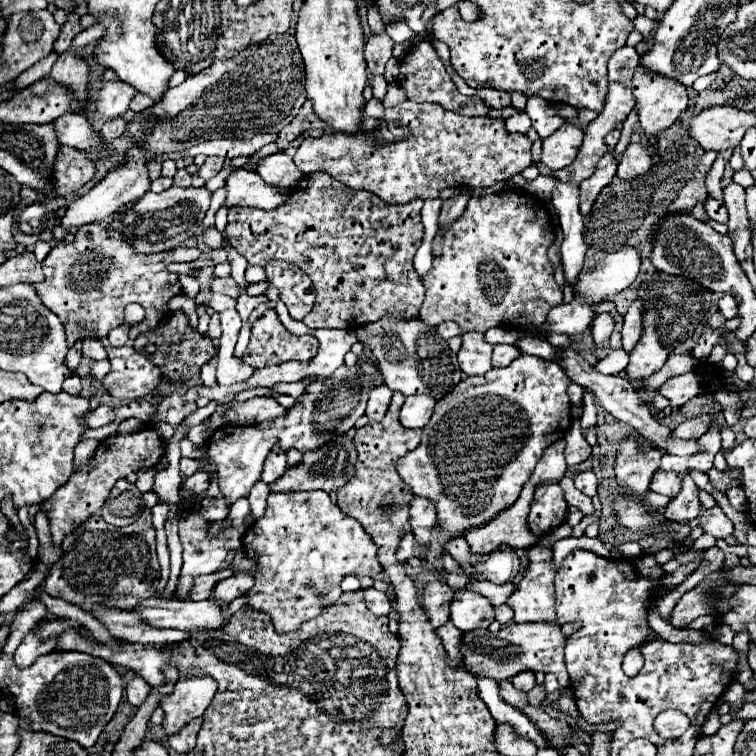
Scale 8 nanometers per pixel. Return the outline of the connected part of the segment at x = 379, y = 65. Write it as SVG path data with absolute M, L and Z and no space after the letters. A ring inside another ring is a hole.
M386 32L382 34L372 34L368 40L366 40L366 64L368 64L368 70L372 74L382 74L384 72L384 66L386 62L390 60L392 56L392 50L394 50L394 42L390 40L390 36Z

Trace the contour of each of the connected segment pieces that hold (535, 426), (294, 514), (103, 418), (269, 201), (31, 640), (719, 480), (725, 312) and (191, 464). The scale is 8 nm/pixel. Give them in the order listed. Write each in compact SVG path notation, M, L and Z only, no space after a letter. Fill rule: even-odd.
M522 354L520 358L516 358L510 366L506 368L492 368L490 372L486 372L486 376L468 376L464 378L450 394L446 394L442 400L436 402L436 410L430 418L430 422L422 428L422 442L418 444L416 450L408 452L404 458L398 460L396 464L396 470L398 474L402 476L402 480L406 482L406 486L410 488L412 494L416 496L422 496L422 498L428 498L434 508L436 508L436 520L438 520L438 526L444 530L444 534L448 538L458 538L458 536L464 536L464 532L472 530L472 528L480 528L484 526L488 520L496 518L502 510L510 508L522 486L526 484L526 480L530 478L536 462L542 458L544 450L548 446L552 446L556 440L564 438L564 434L568 432L570 424L572 424L572 416L570 416L570 398L568 398L568 386L570 386L570 378L564 374L564 370L554 362L554 360L542 360L542 358L536 358L536 356L528 356L528 354Z
M322 490L316 492L292 492L292 494L270 494L268 508L262 518L258 518L244 534L244 552L248 558L260 564L256 570L256 586L250 590L250 608L264 610L272 616L276 630L292 632L300 628L302 622L316 618L324 608L324 600L320 592L338 586L344 576L354 574L358 578L370 576L376 578L382 572L382 564L376 560L376 544L364 532L362 524L350 516L346 516L336 504L332 504L330 496Z
M98 406L96 410L88 410L84 414L84 426L86 428L102 428L110 422L114 422L114 412L110 406Z
M234 170L226 182L226 204L232 206L252 206L260 210L276 210L288 202L288 192L266 184L256 172Z
M30 632L22 644L18 646L16 654L14 654L14 662L18 668L26 668L30 666L38 656L42 654L48 654L48 652L54 652L58 650L58 642L42 642L42 638L34 632Z
M712 468L712 470L708 472L708 476L710 476L712 486L716 486L716 488L720 488L720 490L726 490L726 488L728 488L732 482L740 482L740 470L718 472L716 468Z
M724 296L720 302L718 302L718 310L720 310L720 314L726 318L726 320L730 320L730 318L736 318L738 315L738 304L736 304L736 300L732 298L732 296Z
M182 458L180 460L180 475L183 483L188 479L188 476L192 476L198 470L200 470L200 462L198 460L190 460L190 458Z

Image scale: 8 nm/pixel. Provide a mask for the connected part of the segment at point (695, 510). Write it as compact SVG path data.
M686 474L682 478L682 490L678 492L678 496L666 506L666 514L668 522L680 524L684 520L694 520L702 514L702 504L698 500L698 486L694 484L694 480Z

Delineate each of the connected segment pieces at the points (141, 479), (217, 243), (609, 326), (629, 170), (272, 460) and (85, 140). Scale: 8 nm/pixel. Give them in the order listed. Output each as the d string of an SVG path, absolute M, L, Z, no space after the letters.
M149 468L148 471L137 472L138 478L135 485L140 492L145 493L152 489L154 484L154 474L156 472L155 470L155 468Z
M215 227L203 230L201 236L211 249L220 249L224 246L223 237Z
M604 312L604 314L598 314L592 322L592 336L594 336L594 344L596 346L604 346L604 342L612 336L614 332L614 324L616 324L616 318L614 314L610 312Z
M628 144L626 152L622 154L620 158L620 166L618 166L618 178L624 178L626 182L628 180L634 180L642 174L646 174L650 168L652 168L654 160L652 156L646 152L646 148L642 144Z
M272 450L272 454L268 456L268 462L264 464L264 472L262 472L262 480L266 484L276 482L278 478L284 476L286 472L286 454L282 450Z
M64 114L54 122L60 144L68 144L78 150L92 152L96 148L96 138L92 134L90 122L80 114Z

